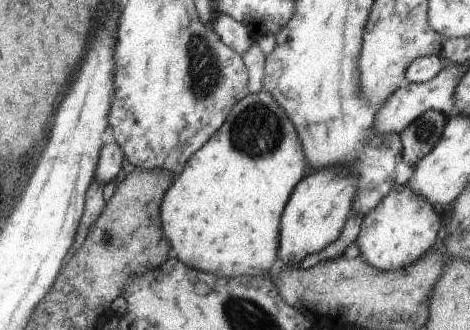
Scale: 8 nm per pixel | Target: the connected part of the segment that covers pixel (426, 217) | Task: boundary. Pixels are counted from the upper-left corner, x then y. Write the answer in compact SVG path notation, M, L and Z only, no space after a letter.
M408 184L395 185L384 198L363 216L356 244L360 256L380 270L400 270L410 266L440 243L442 213L427 198L417 195Z

